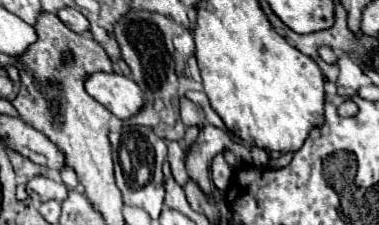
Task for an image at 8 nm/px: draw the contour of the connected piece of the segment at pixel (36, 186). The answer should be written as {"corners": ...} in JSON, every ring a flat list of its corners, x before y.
{"corners":[[37,175,33,177,29,183,27,183,27,193,33,197,33,199,39,199,39,201,49,201,49,199,55,199,55,201,65,201,67,197,67,187,63,183,57,183,49,177,43,177,43,175]]}

